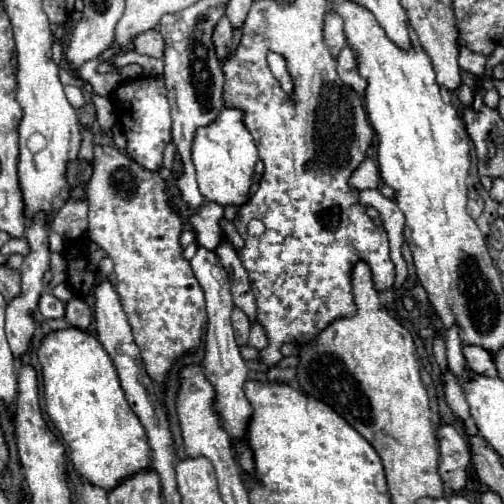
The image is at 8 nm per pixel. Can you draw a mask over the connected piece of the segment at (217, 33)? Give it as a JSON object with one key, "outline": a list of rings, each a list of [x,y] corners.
{"outline":[[[226,16],[220,18],[220,22],[216,24],[214,32],[212,32],[212,42],[216,46],[216,56],[218,60],[224,60],[230,48],[230,20]]]}

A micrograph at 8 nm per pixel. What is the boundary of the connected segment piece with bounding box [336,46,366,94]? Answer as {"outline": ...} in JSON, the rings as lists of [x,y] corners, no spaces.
{"outline":[[[346,46],[340,56],[338,56],[338,76],[344,80],[344,84],[348,84],[354,92],[364,94],[366,90],[366,80],[358,74],[356,70],[356,62],[354,62],[354,54],[350,50],[350,46]]]}

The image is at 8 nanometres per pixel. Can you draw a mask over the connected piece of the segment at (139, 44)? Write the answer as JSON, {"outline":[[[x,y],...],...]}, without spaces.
{"outline":[[[148,30],[148,32],[140,34],[134,44],[136,44],[136,52],[138,54],[154,56],[154,58],[162,58],[164,56],[164,40],[162,40],[160,32],[156,32],[156,30]]]}

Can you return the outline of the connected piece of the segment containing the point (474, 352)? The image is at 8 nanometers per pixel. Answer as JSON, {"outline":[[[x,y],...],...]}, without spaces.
{"outline":[[[470,344],[470,346],[464,346],[464,356],[466,356],[468,368],[472,368],[474,372],[480,372],[484,376],[496,376],[498,374],[492,352]]]}

